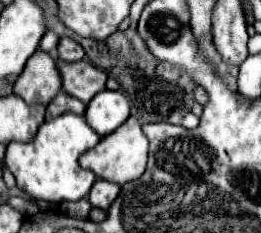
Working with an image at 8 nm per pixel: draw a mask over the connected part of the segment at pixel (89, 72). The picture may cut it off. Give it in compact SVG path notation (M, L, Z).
M58 58L56 66L62 76L64 92L82 100L84 104L88 104L98 92L106 88L106 72L92 66L88 60L64 62Z

